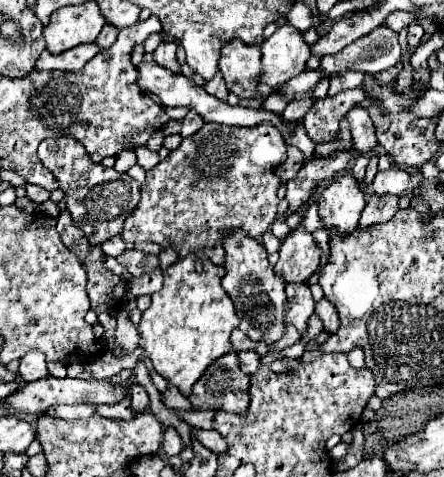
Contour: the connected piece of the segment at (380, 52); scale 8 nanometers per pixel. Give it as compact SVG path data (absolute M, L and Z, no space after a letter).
M385 25L375 27L369 35L353 41L343 51L323 57L321 67L327 75L343 73L343 71L365 71L377 73L395 65L401 57L401 45L397 41L397 33L387 29Z

